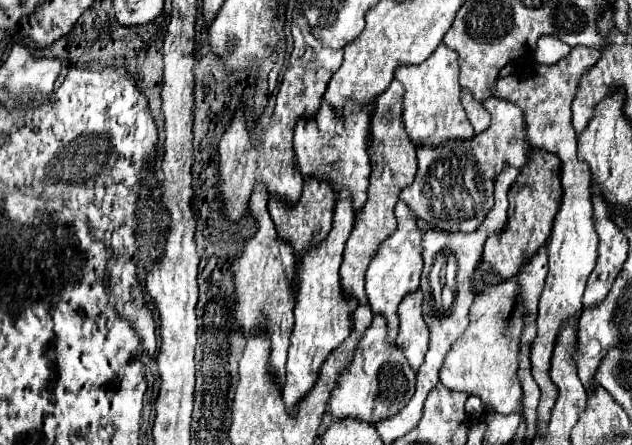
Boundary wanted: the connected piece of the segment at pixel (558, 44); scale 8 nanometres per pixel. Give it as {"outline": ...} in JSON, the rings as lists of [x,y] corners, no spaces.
{"outline":[[[541,36],[535,48],[535,60],[539,64],[553,64],[565,58],[571,52],[571,48],[561,42],[557,36]]]}

